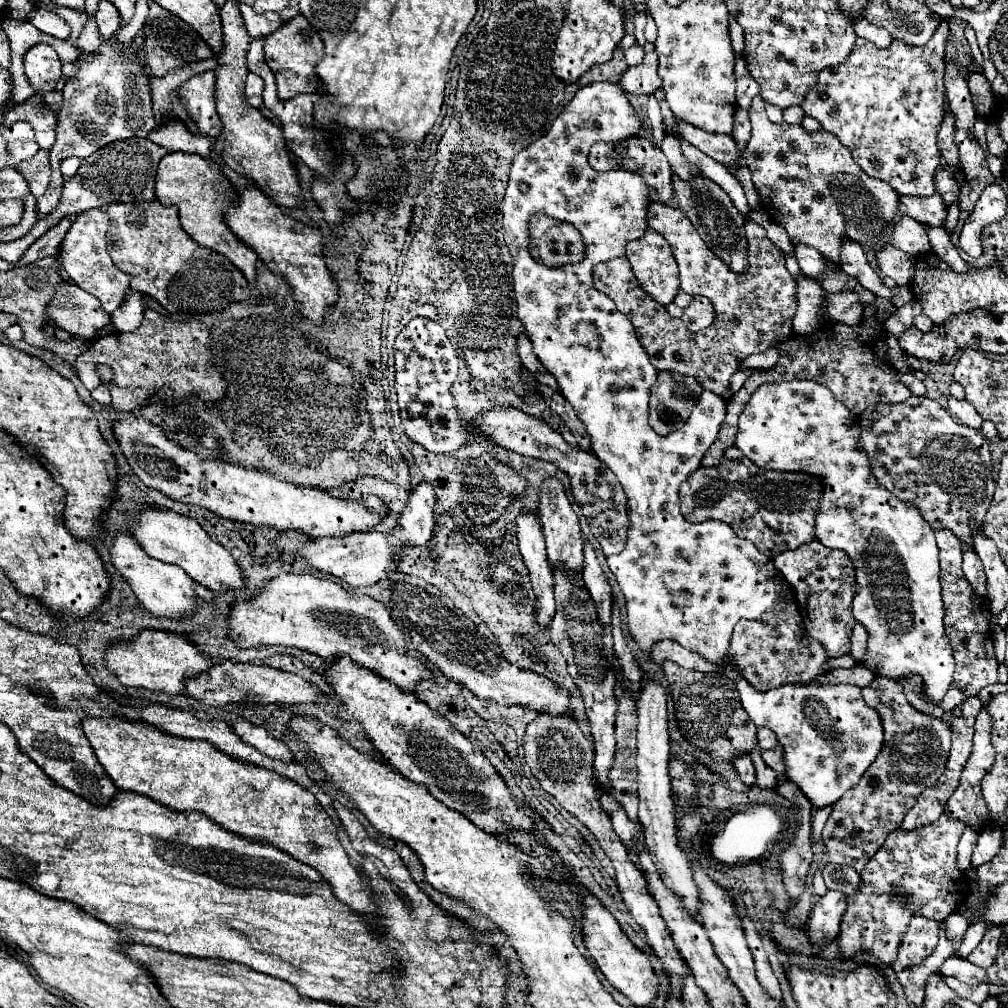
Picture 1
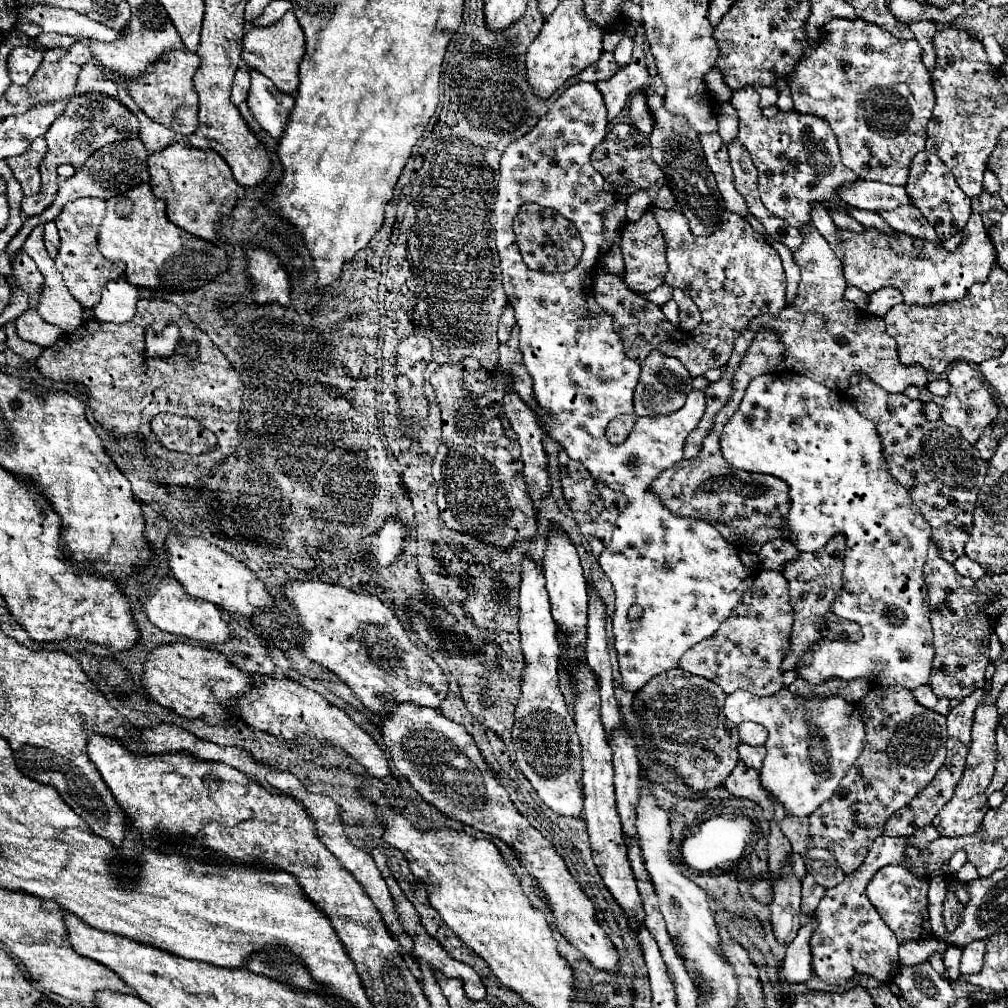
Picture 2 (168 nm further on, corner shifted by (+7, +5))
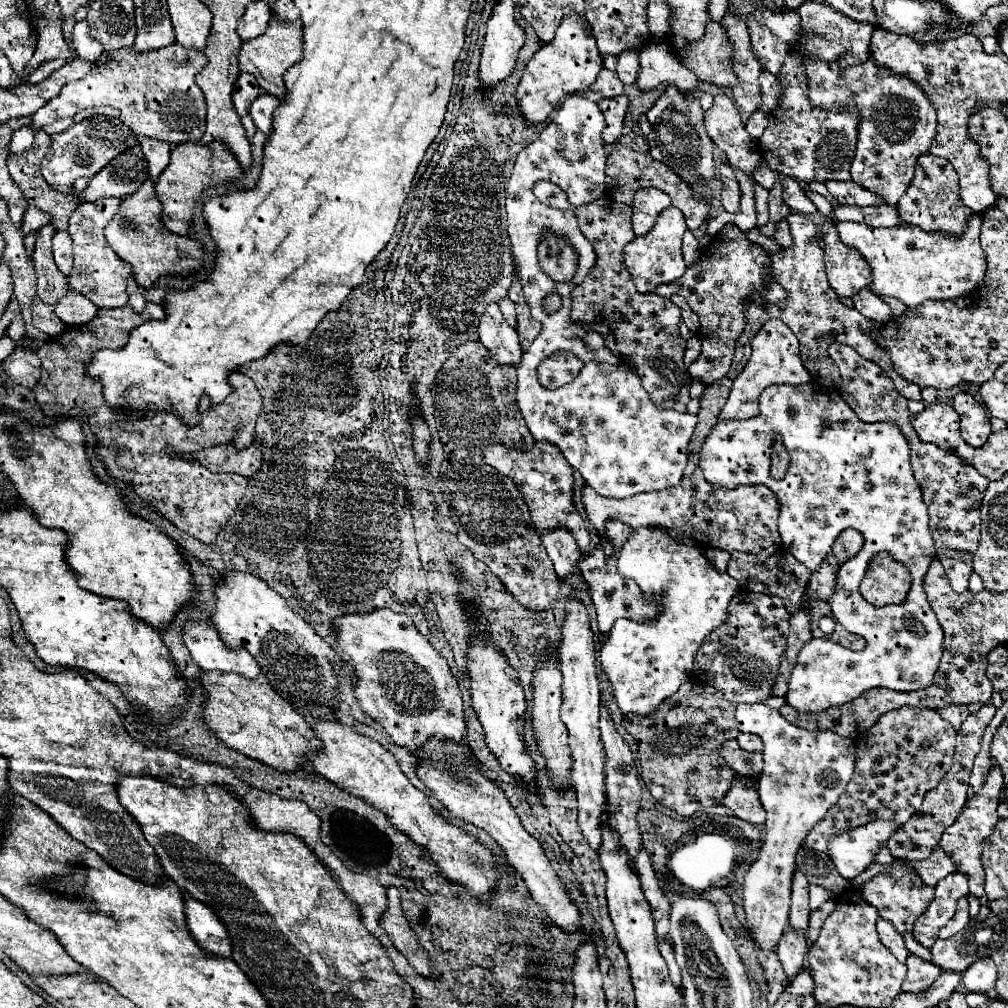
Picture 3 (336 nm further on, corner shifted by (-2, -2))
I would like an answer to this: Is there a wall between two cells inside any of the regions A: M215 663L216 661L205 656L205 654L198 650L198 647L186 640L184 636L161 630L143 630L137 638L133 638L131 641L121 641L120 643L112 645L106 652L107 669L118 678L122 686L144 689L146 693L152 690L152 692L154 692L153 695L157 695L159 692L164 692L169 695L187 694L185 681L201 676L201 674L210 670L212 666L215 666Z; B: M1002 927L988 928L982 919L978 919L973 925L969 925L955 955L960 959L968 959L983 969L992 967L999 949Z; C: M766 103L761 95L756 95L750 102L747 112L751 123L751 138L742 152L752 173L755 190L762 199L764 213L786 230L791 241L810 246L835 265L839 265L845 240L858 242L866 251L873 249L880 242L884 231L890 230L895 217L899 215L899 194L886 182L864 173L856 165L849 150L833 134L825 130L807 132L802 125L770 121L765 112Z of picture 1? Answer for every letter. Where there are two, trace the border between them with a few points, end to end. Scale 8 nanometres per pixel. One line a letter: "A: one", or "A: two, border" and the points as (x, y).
A: one
B: two, border (988, 928), (978, 943), (967, 958)
C: one

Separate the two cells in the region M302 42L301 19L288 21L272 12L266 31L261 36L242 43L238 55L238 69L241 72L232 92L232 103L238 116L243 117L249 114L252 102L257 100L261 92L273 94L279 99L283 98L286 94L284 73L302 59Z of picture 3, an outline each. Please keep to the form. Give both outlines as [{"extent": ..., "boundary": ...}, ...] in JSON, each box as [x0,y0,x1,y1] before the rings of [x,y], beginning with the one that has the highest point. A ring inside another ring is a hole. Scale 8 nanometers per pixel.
[{"extent":[238,12,302,99],"boundary":[[[272,12],[266,31],[261,36],[242,43],[238,55],[238,69],[253,74],[263,93],[273,94],[281,99],[286,94],[284,73],[302,59],[302,42],[301,19],[288,21]]]},{"extent":[232,72,261,117],"boundary":[[[240,72],[232,92],[232,103],[238,116],[243,117],[249,114],[252,102],[257,100],[261,92],[253,74]]]}]

